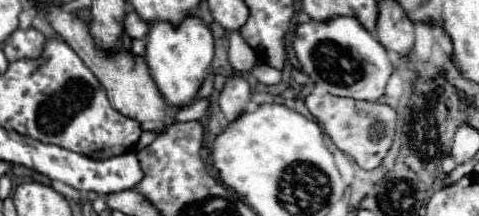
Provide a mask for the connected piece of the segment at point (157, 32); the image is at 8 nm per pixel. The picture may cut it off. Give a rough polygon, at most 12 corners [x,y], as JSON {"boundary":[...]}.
{"boundary":[[198,17],[150,25],[144,59],[172,107],[194,103],[214,57]]}

